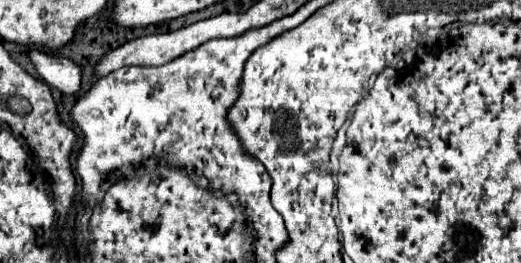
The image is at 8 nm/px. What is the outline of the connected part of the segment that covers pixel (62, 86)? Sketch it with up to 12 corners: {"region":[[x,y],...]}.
{"region":[[30,51],[38,75],[66,95],[82,87],[78,63]]}

